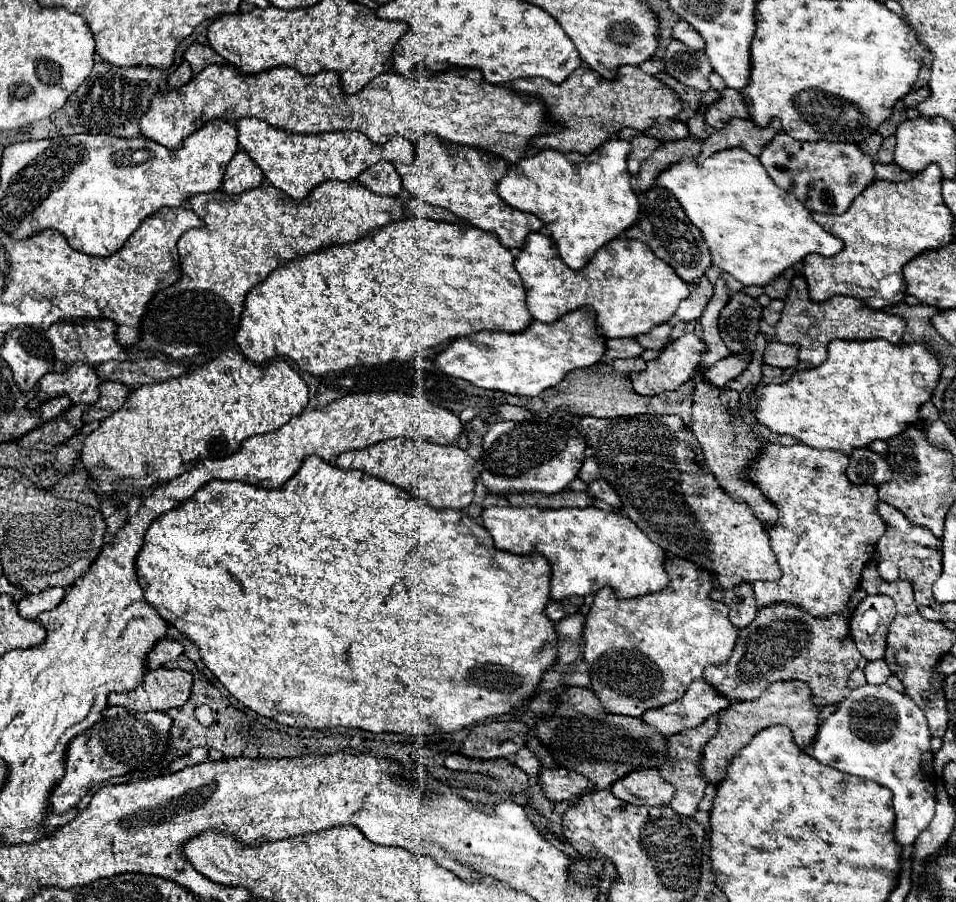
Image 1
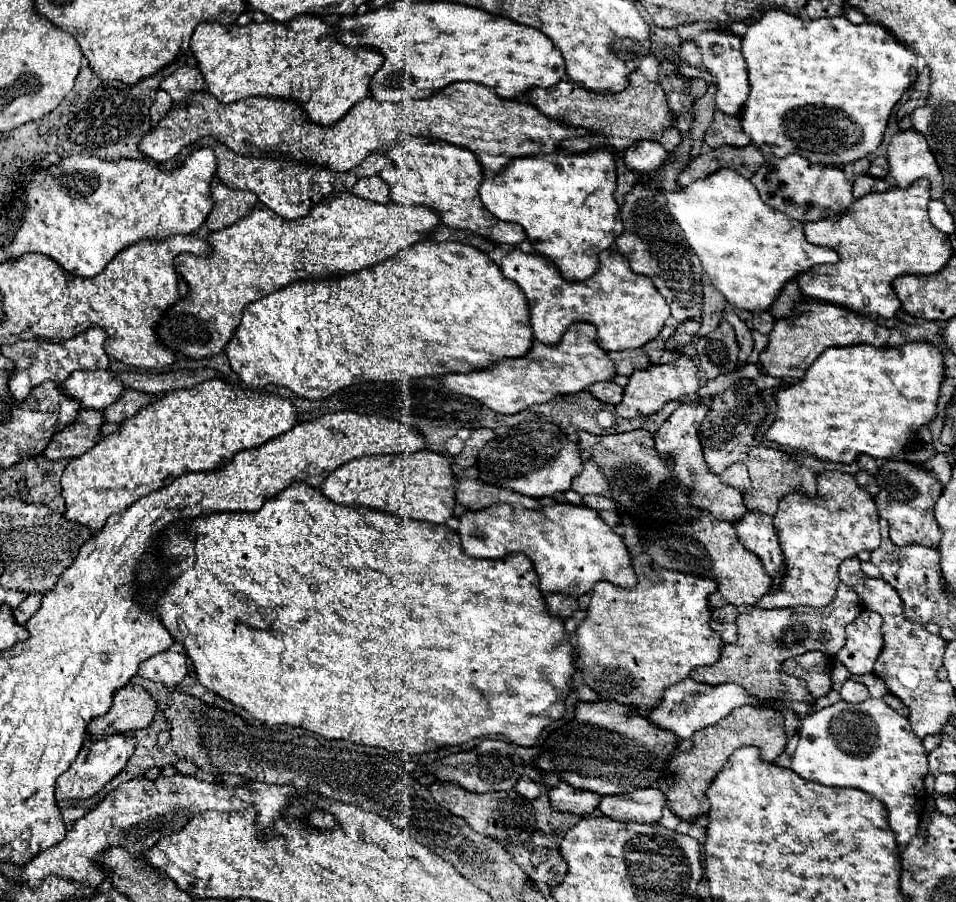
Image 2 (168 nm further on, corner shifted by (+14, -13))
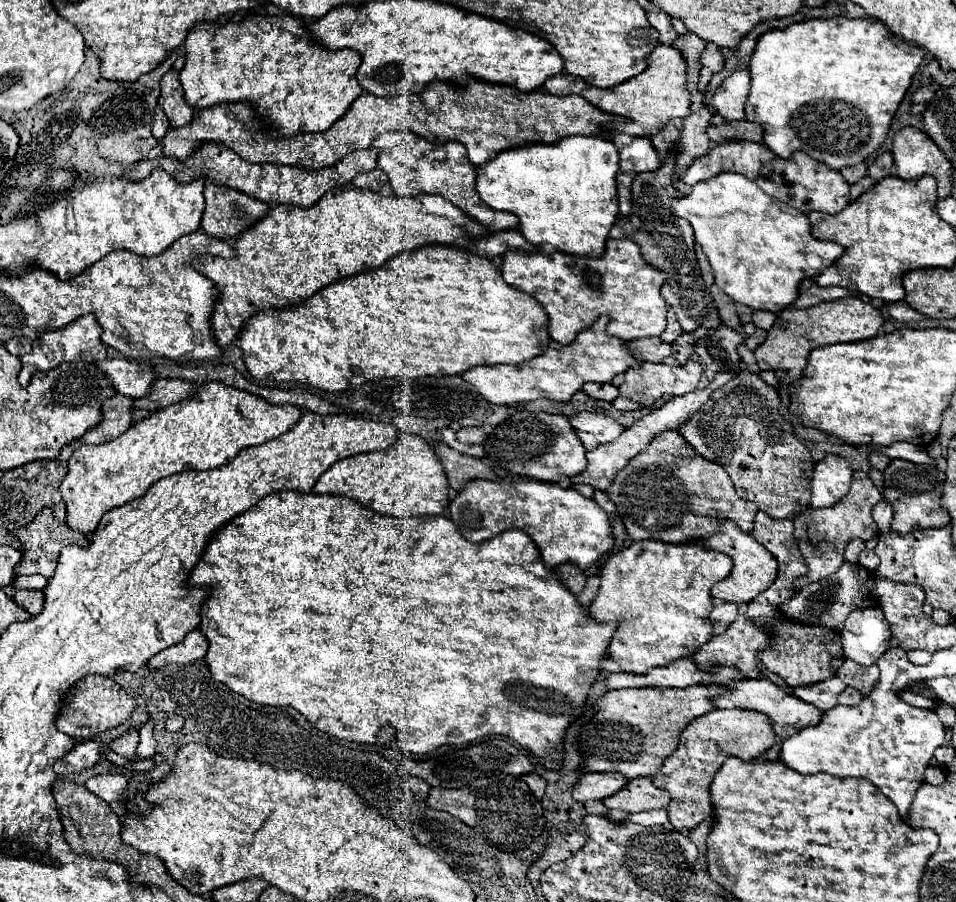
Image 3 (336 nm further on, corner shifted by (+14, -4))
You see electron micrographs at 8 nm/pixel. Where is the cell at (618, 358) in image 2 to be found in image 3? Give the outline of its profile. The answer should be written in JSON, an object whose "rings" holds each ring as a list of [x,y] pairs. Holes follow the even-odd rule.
{"rings":[[[659,337],[651,339],[641,339],[641,341],[631,341],[627,343],[629,351],[635,359],[641,361],[651,361],[651,363],[661,363],[665,357],[671,355],[671,345],[663,343]]]}

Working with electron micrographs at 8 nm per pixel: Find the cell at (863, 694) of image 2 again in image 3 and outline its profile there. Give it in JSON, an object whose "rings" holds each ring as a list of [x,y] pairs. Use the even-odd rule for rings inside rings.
{"rings":[[[845,687],[845,691],[837,697],[837,703],[841,703],[841,705],[855,705],[855,703],[861,701],[861,697],[863,695],[855,687]]]}

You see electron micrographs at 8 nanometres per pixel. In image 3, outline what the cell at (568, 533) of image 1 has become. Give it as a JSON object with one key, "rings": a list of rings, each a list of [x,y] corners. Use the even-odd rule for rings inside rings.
{"rings":[[[477,479],[477,481],[469,483],[451,501],[449,509],[451,509],[451,519],[457,525],[459,533],[471,543],[489,541],[507,529],[519,529],[519,531],[527,533],[533,539],[533,543],[537,545],[543,563],[551,569],[555,569],[563,563],[573,563],[573,565],[577,565],[579,571],[587,571],[591,565],[597,563],[597,553],[609,553],[615,545],[615,535],[613,535],[609,515],[605,515],[605,511],[593,499],[583,497],[575,489],[563,489],[557,483],[507,481],[507,479],[499,479],[499,481],[481,479],[479,481]]]}

